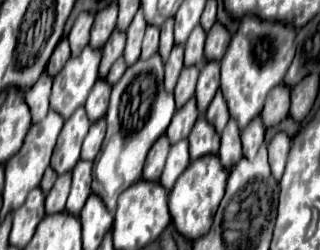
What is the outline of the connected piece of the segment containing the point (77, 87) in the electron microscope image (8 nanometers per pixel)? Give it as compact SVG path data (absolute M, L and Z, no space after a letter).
M86 46L78 56L72 56L54 76L50 108L64 120L70 118L78 106L84 106L90 88L98 80L100 56L102 52L98 48Z

